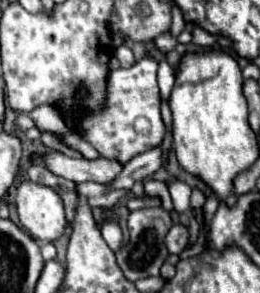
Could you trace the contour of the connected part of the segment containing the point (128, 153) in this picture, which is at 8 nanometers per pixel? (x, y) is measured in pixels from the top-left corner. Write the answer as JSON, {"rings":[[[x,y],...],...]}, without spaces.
{"rings":[[[144,55],[130,69],[114,69],[108,75],[108,101],[104,111],[88,113],[80,119],[80,135],[102,155],[114,157],[122,163],[128,163],[132,157],[156,147],[162,143],[166,127],[160,115],[160,89],[156,81],[158,61],[150,55]]]}

